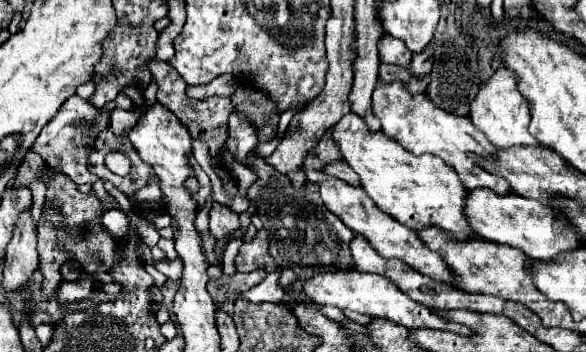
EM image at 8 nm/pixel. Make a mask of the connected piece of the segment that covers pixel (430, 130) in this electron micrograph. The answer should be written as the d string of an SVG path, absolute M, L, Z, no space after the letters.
M377 81L377 87L373 91L373 113L381 121L383 133L387 133L387 137L395 139L397 143L401 143L407 151L411 151L415 155L433 153L433 155L441 157L443 161L447 161L447 165L451 165L459 173L459 177L467 189L489 187L497 193L511 191L511 185L505 179L485 171L483 167L479 167L475 161L471 161L467 157L469 151L483 155L483 157L489 157L495 153L495 147L487 141L487 137L479 129L475 129L475 125L473 125L473 121L469 121L469 117L455 117L453 113L439 109L429 97L411 97L411 93L407 93L403 81L393 81L393 83Z

